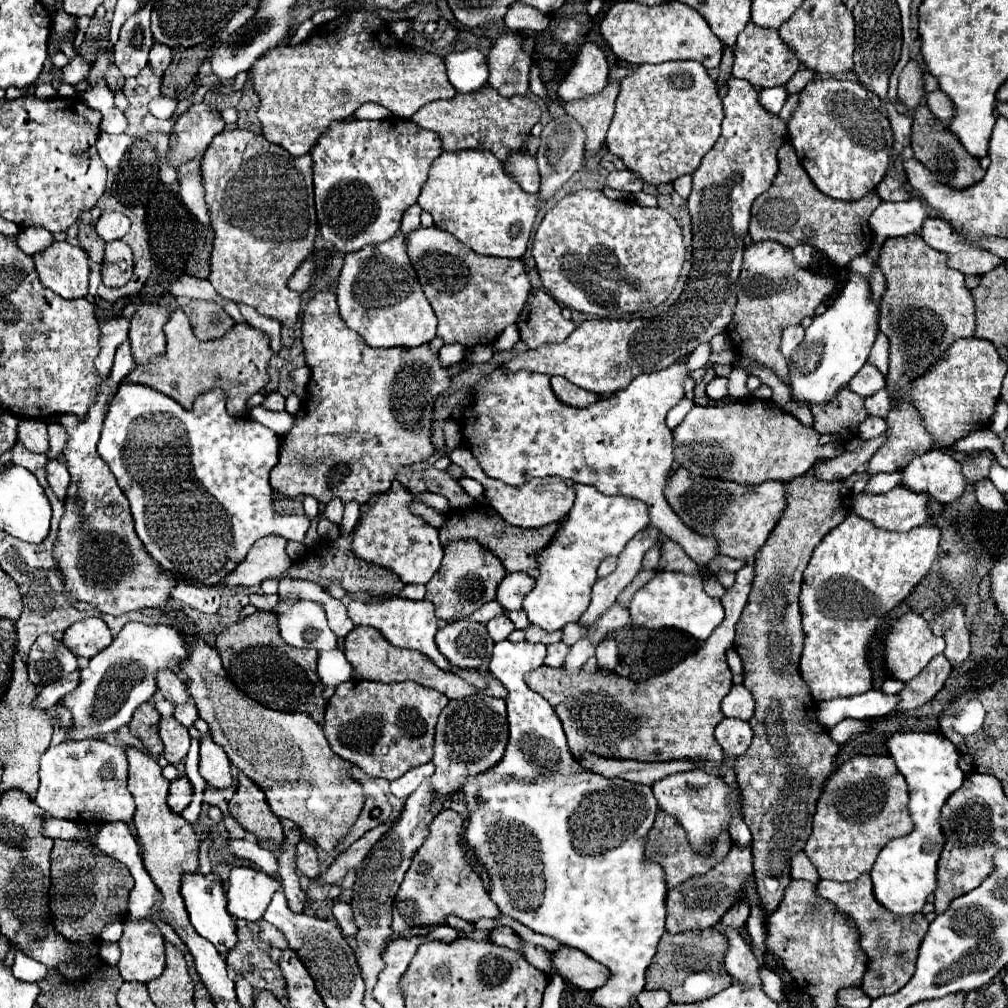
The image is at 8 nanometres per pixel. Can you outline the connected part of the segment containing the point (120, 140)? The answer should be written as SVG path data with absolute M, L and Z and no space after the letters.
M101 134L97 140L97 152L101 160L107 164L107 168L113 168L121 162L123 154L131 148L133 140L127 134L121 136L111 136L111 134Z

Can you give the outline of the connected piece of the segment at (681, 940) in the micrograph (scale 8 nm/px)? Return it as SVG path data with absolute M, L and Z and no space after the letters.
M717 928L681 932L681 934L665 932L659 940L653 962L647 968L645 990L667 990L671 994L671 1002L677 1004L707 1000L733 984L731 978L727 978L727 972L723 970L725 952L727 952L727 938L721 932L717 932Z

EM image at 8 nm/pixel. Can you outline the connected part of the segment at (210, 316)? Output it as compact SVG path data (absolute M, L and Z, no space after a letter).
M191 300L187 306L183 306L183 312L187 314L193 326L193 334L199 340L221 338L235 326L233 318L215 302Z

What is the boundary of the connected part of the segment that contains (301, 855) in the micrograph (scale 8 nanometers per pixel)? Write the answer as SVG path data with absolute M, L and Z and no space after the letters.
M303 840L297 842L295 862L297 862L297 872L299 874L305 874L309 878L317 878L321 874L319 860L317 860L317 850L309 842L303 842Z

